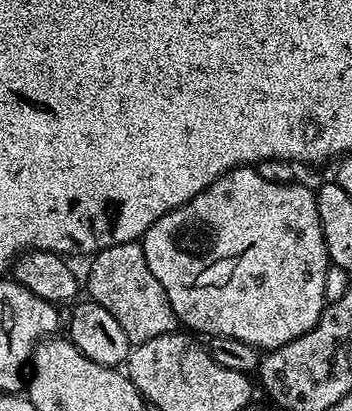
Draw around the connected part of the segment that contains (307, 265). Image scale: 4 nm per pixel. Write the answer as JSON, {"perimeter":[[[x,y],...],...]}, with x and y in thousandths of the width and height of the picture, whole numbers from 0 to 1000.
{"perimeter":[[[693,404],[662,409],[628,433],[616,433],[571,472],[560,472],[531,496],[472,516],[401,579],[412,608],[412,637],[423,637],[423,657],[446,674],[446,686],[469,696],[469,715],[480,725],[480,745],[491,745],[497,776],[523,800],[545,810],[588,808],[591,820],[648,818],[651,822],[685,822],[685,832],[707,832],[707,842],[739,852],[767,852],[810,842],[810,832],[832,832],[832,822],[855,822],[912,774],[918,752],[929,740],[923,725],[923,667],[935,650],[929,601],[912,560],[912,530],[901,521],[901,491],[895,467],[872,460],[858,443],[835,448],[790,448],[764,443],[764,433],[741,433],[733,406]]]}

